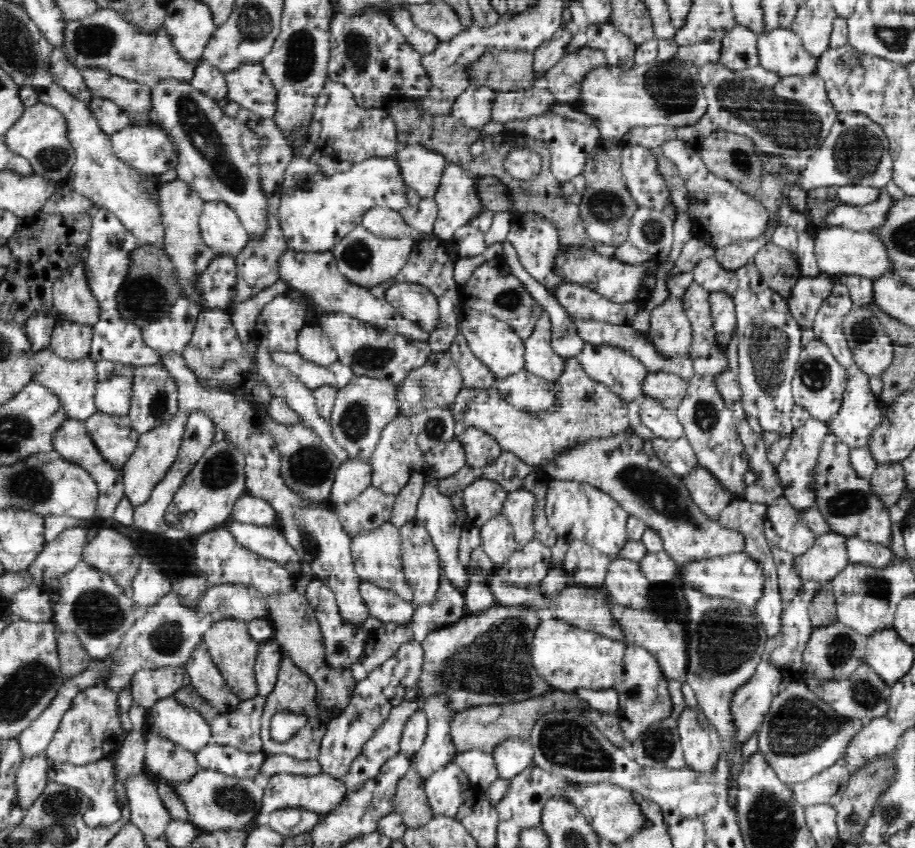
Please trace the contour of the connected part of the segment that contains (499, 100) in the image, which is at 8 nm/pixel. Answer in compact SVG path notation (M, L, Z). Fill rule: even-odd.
M528 86L517 91L495 91L493 97L490 121L502 125L522 117L529 117L534 113L550 112L550 106L555 104L545 87Z

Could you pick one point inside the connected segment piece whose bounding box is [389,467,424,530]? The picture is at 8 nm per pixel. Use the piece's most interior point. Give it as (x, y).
(404, 509)

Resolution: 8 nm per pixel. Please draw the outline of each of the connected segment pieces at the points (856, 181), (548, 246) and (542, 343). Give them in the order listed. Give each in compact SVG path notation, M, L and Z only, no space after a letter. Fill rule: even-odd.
M841 110L834 119L828 136L808 162L808 168L801 172L802 185L806 190L814 187L873 186L885 188L893 180L894 161L890 154L890 138L882 125L874 122L866 113L856 110Z
M522 211L520 216L512 215L512 228L510 228L510 234L506 239L516 246L516 252L518 252L520 261L522 261L522 266L526 267L526 270L546 287L548 295L556 300L556 303L559 303L557 300L558 290L560 290L560 286L564 286L567 282L566 277L558 269L558 256L561 256L561 252L556 230L552 226L548 226L536 214L528 214L528 212Z
M540 307L531 336L525 340L525 369L531 374L555 382L563 371L564 358L551 348L552 314L548 308Z

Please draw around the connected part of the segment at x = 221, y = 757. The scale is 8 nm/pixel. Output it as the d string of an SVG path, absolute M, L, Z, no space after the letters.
M212 742L196 754L198 766L215 770L226 777L255 782L262 775L262 766L267 754L262 750L248 754L230 745L219 745Z

